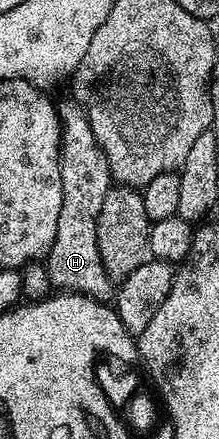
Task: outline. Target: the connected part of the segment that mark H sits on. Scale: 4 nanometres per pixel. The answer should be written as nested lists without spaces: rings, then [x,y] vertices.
[[[67,99],[58,104],[62,214],[58,214],[58,234],[54,234],[54,246],[50,246],[46,257],[49,282],[53,289],[108,302],[114,296],[114,281],[106,274],[106,266],[102,266],[98,254],[98,214],[102,210],[102,198],[106,198],[114,181],[106,154],[98,146],[94,130],[90,130],[88,116],[75,99]]]

